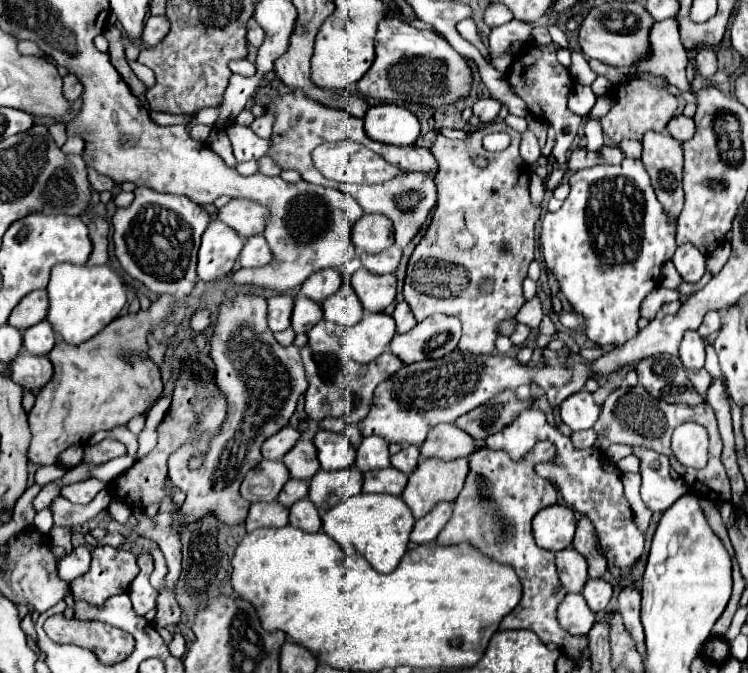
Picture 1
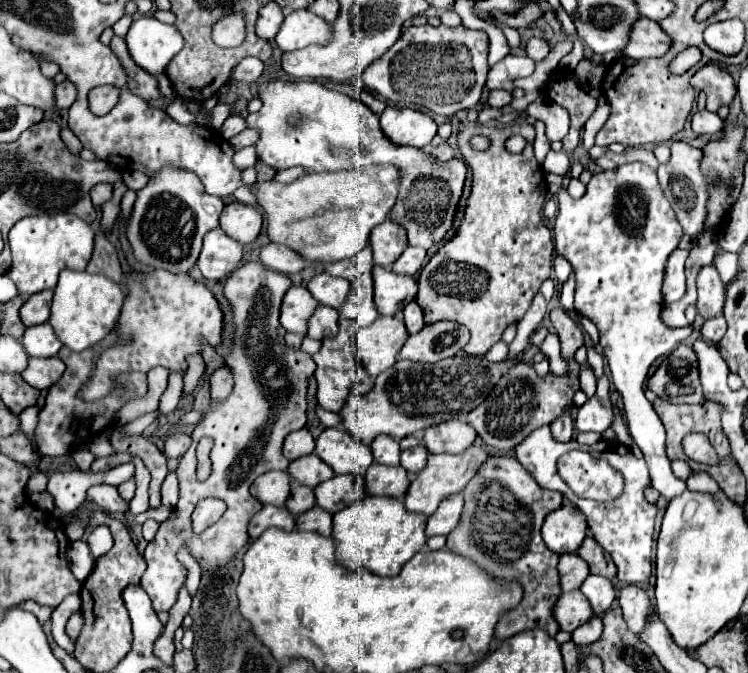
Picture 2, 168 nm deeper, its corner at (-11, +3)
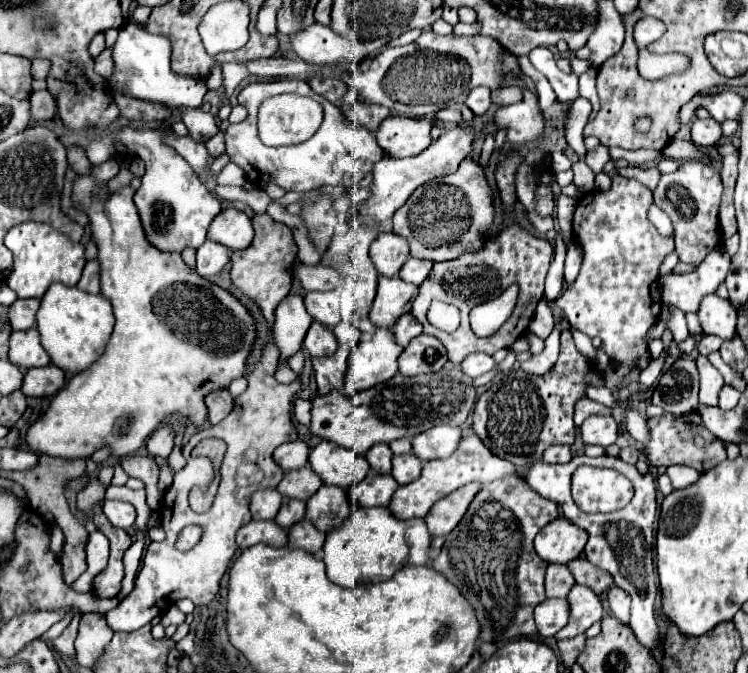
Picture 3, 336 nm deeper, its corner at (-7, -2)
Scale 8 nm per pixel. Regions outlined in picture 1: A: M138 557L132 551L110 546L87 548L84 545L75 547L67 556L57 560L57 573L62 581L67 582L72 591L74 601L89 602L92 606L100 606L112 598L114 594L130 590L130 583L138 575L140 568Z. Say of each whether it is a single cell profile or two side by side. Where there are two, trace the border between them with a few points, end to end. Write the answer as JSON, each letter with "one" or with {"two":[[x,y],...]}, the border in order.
{"A":{"two":[[91,548],[89,568],[83,574],[67,583]]}}

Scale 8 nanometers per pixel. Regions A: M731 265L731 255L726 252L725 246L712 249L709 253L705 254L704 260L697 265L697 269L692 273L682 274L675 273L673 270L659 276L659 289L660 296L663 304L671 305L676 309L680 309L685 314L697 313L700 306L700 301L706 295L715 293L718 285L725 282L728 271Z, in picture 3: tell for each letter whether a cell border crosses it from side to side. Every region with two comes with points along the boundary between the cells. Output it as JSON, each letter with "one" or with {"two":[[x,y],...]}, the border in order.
{"A":"one"}

